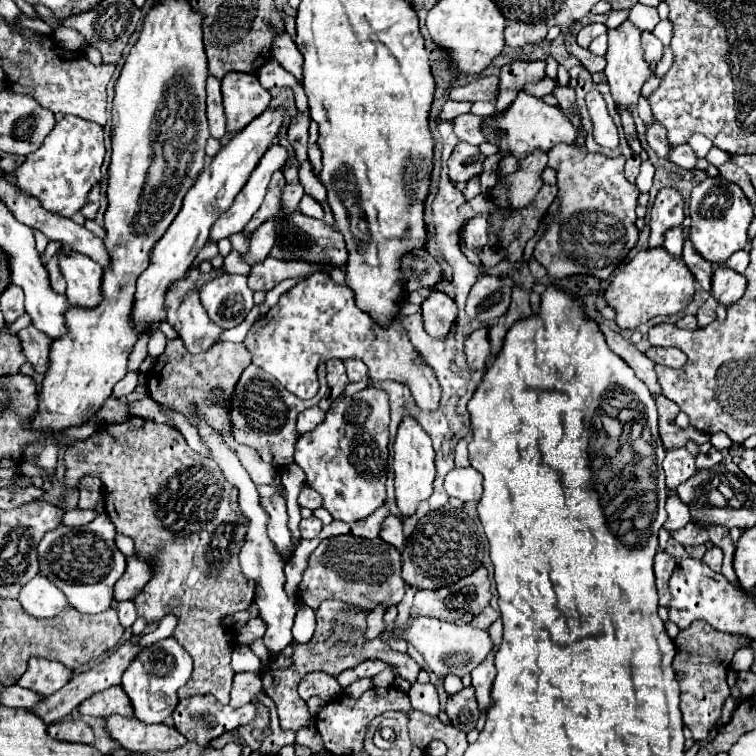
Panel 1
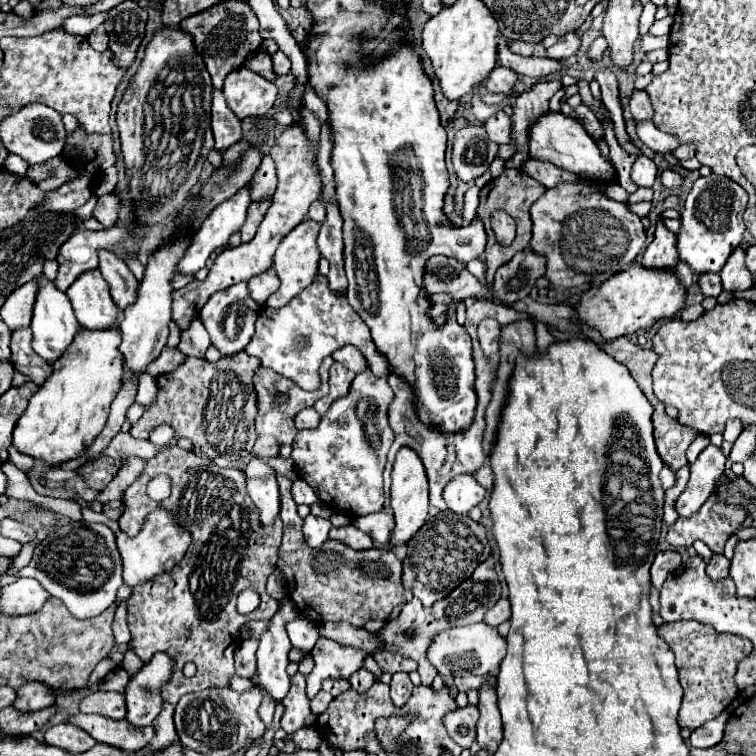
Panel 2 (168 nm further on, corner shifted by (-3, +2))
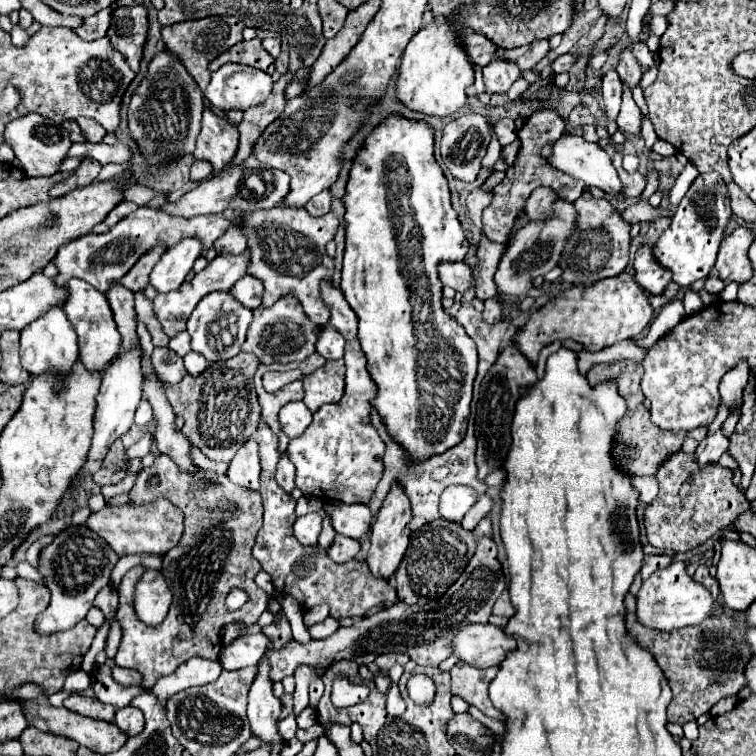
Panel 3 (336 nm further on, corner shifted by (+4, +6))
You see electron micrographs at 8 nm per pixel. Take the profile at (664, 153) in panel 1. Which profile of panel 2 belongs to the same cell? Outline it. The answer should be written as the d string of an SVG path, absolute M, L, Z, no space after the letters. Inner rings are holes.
M633 88L631 100L629 100L629 110L635 120L653 120L653 108L649 102L649 96L645 90Z

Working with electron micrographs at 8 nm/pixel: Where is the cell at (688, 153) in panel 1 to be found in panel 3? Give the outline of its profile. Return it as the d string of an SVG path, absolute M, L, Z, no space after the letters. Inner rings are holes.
M624 88L624 108L618 114L618 126L626 134L640 134L640 108L636 106L632 92Z

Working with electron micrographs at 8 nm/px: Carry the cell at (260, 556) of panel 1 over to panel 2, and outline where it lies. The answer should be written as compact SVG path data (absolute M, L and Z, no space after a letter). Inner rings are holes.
M283 598L277 614L271 618L271 628L259 638L257 682L275 702L281 702L289 692L289 676L285 668L289 664L287 654L291 650L291 642L285 632L285 624L297 616L299 612L295 604L289 598Z

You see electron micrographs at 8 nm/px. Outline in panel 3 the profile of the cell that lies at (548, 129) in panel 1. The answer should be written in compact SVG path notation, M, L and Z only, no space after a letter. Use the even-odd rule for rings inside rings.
M562 134L552 144L552 156L548 164L582 180L588 188L598 186L610 196L620 196L622 184L604 148L594 142L586 142L576 134Z

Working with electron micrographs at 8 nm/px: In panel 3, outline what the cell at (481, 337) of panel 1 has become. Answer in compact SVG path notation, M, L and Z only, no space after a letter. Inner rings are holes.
M490 298L490 300L484 302L482 318L486 320L486 324L496 324L496 322L500 322L500 318L502 318L502 308L500 308L500 304L496 302L496 298Z

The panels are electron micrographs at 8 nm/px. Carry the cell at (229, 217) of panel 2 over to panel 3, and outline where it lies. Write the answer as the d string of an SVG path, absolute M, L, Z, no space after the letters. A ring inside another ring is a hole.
M182 238L178 244L170 246L170 250L166 250L158 260L150 274L150 284L158 292L170 292L178 288L184 282L186 274L192 270L194 260L200 256L200 252L202 242L198 242L198 238Z

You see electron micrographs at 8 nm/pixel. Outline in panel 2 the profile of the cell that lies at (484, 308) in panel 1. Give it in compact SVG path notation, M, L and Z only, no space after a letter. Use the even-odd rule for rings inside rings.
M523 250L497 270L491 290L503 302L513 304L527 298L541 276L545 276L545 258L533 254L533 250Z

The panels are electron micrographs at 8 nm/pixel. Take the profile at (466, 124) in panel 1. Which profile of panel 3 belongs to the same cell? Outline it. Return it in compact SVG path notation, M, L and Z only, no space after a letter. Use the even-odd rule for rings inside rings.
M500 118L494 122L494 134L502 146L508 146L516 140L516 126L512 118Z

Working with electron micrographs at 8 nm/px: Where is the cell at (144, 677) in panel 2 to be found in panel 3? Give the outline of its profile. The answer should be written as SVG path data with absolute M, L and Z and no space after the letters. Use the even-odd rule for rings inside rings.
M124 706L116 712L116 718L114 718L114 724L124 730L128 736L134 736L138 732L142 732L142 726L144 726L144 714L140 708L136 706Z

